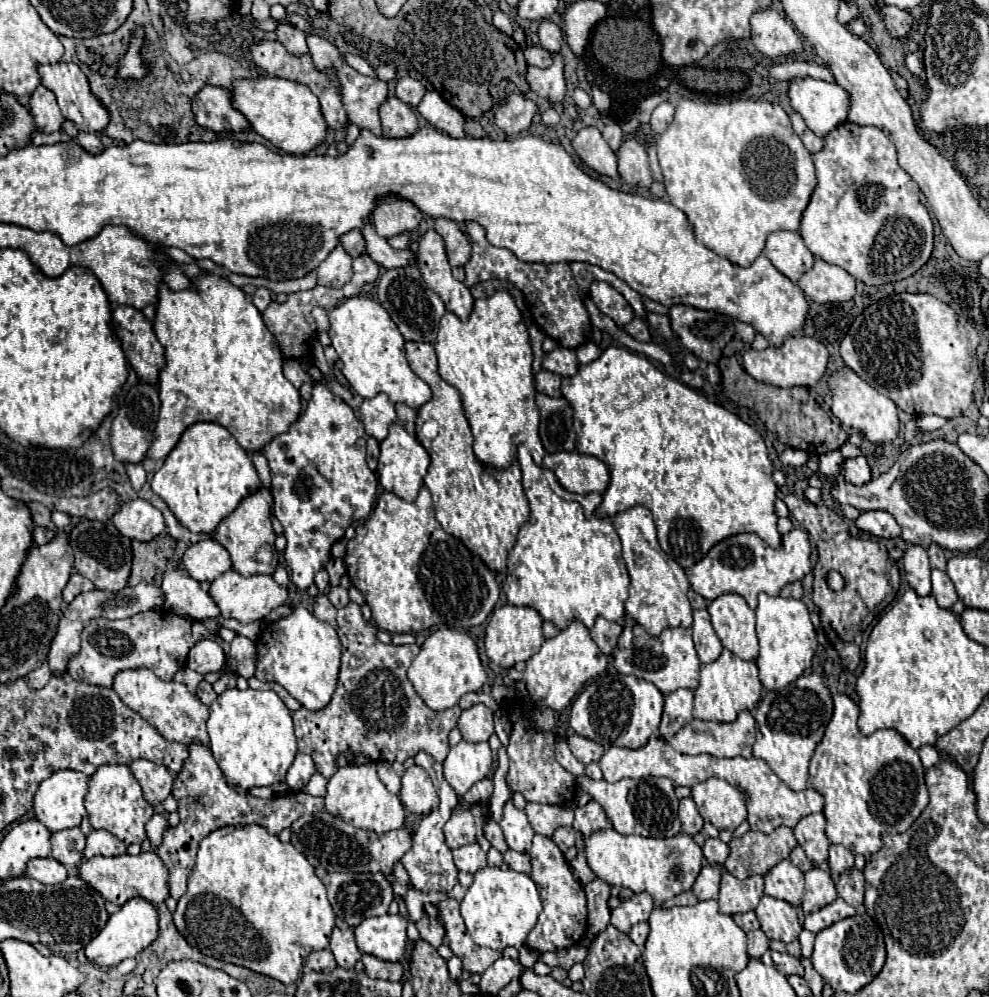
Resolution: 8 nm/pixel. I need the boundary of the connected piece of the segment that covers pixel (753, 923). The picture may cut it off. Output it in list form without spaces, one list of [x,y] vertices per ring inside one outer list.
[[[753,911],[743,913],[743,915],[735,915],[733,919],[735,919],[735,923],[737,923],[737,925],[739,925],[743,931],[759,929],[759,921],[757,921],[757,917],[755,917],[755,913],[753,913]]]

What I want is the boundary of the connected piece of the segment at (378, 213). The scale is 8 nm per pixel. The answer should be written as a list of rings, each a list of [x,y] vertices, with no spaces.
[[[391,193],[377,199],[371,219],[377,233],[389,239],[399,235],[401,231],[415,231],[423,219],[423,213],[411,201]]]

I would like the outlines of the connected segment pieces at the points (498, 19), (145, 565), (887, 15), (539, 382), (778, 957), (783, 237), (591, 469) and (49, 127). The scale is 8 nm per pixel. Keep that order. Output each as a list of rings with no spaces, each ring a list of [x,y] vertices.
[[[495,9],[495,11],[493,11],[493,25],[495,25],[501,33],[505,33],[505,35],[511,35],[511,33],[513,33],[513,23],[511,23],[511,19],[509,19],[501,9]]]
[[[159,535],[147,543],[133,541],[133,567],[129,575],[129,585],[147,581],[159,587],[165,567],[173,557],[173,553],[175,553],[175,539],[169,535]]]
[[[885,5],[881,9],[881,13],[883,13],[883,19],[885,19],[887,31],[893,37],[907,37],[907,33],[913,27],[913,17],[907,11],[903,11],[899,7],[893,7],[893,5]]]
[[[539,371],[535,375],[535,389],[549,397],[561,397],[561,377],[551,371]]]
[[[769,951],[769,961],[771,961],[771,965],[775,965],[785,975],[791,975],[791,973],[797,973],[799,976],[804,975],[804,968],[800,960],[788,953]]]
[[[775,231],[767,237],[763,255],[793,283],[813,267],[813,253],[805,247],[799,231]]]
[[[561,451],[547,455],[543,467],[555,471],[561,485],[571,493],[605,493],[609,485],[609,469],[603,461],[577,451]]]
[[[39,85],[35,89],[35,93],[31,95],[29,109],[31,109],[31,115],[35,117],[37,129],[41,129],[45,133],[59,131],[61,125],[63,125],[63,121],[65,121],[65,117],[61,115],[61,109],[57,105],[57,99],[55,99],[53,91],[49,91],[43,85]]]

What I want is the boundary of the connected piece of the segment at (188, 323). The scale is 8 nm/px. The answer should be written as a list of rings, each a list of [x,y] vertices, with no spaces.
[[[203,273],[193,279],[195,291],[179,291],[173,293],[167,285],[159,289],[157,313],[153,319],[155,335],[159,343],[165,347],[167,367],[159,377],[159,397],[161,397],[161,413],[155,429],[155,439],[149,449],[149,459],[165,459],[169,451],[177,445],[183,431],[199,421],[211,421],[223,425],[237,443],[249,451],[263,451],[263,447],[281,433],[287,433],[289,427],[299,419],[301,411],[301,395],[283,375],[283,357],[281,349],[265,327],[261,313],[257,307],[245,297],[245,293],[231,285],[225,277]]]

